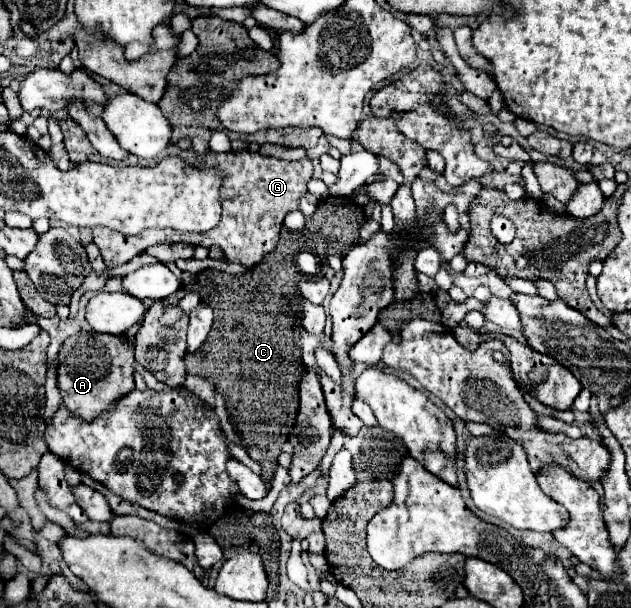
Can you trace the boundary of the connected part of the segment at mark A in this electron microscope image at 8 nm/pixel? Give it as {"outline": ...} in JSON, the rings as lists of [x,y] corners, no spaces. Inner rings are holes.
{"outline":[[[74,334],[58,354],[58,390],[64,406],[82,420],[94,420],[106,408],[116,404],[120,396],[134,390],[134,350],[120,336],[112,334]]]}

